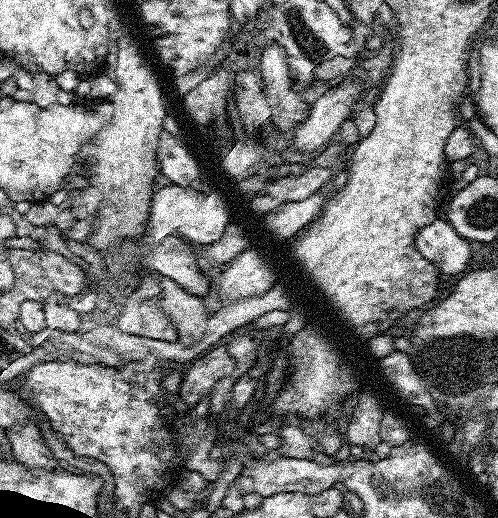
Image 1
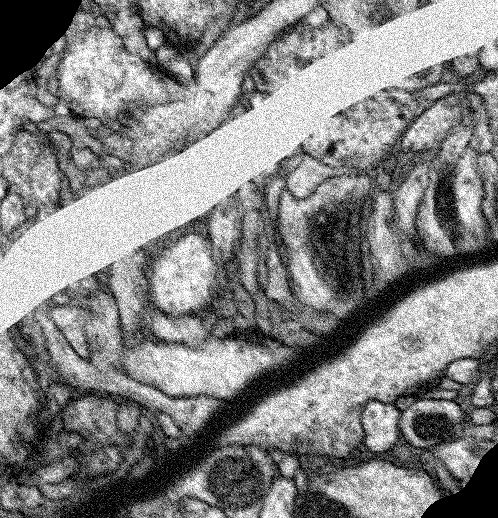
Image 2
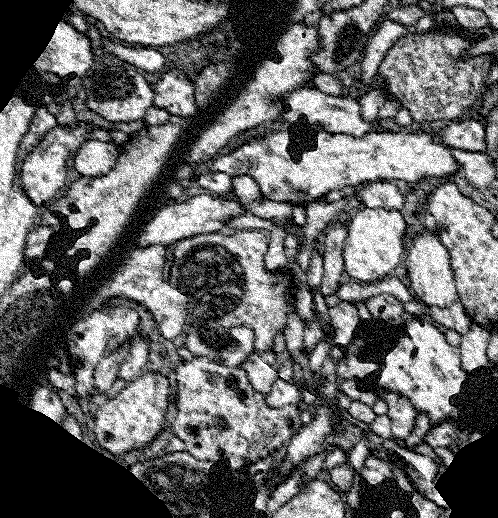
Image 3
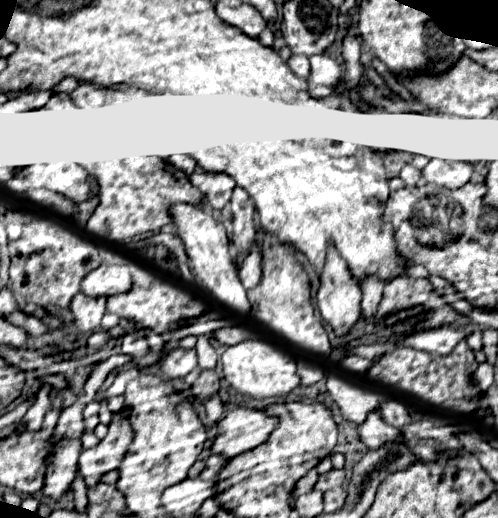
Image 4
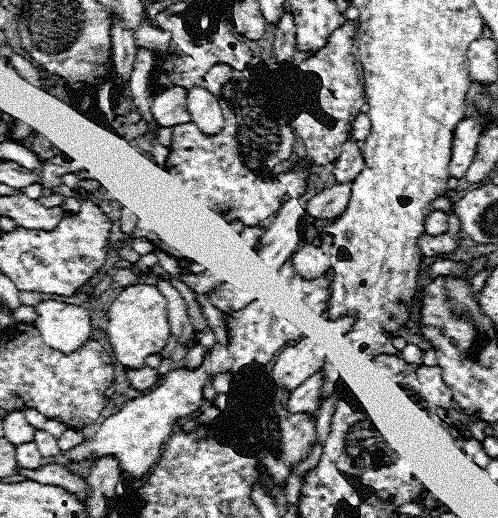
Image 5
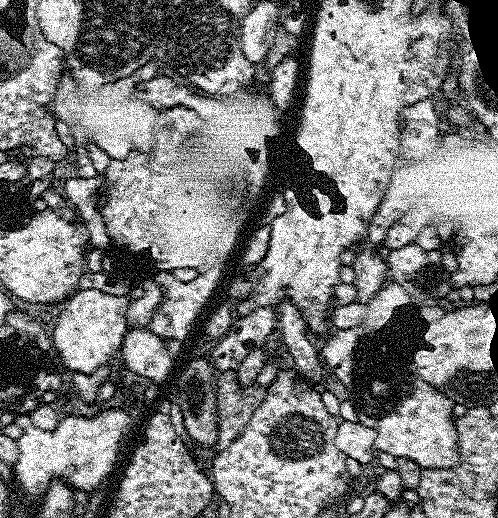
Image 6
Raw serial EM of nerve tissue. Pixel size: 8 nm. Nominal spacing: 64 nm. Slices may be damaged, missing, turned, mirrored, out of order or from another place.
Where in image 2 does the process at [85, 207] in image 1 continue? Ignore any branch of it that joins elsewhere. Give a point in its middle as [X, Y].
[116, 145]

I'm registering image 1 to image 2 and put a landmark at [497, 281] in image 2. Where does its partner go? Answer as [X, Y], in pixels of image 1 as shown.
[440, 55]

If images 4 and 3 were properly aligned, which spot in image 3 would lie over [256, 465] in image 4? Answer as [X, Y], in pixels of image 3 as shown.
[481, 284]

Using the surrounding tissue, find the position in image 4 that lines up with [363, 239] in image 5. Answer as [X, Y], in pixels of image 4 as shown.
[288, 183]

